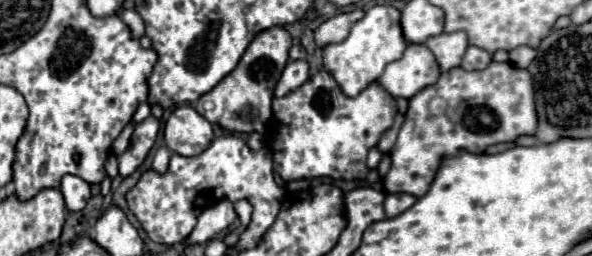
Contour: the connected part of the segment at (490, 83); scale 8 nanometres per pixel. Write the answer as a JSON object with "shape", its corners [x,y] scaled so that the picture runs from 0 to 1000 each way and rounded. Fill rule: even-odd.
{"shape":[[[829,242],[809,281],[762,266],[731,336],[721,336],[691,391],[684,477],[660,586],[660,664],[647,695],[647,734],[654,758],[688,750],[708,773],[725,742],[748,609],[765,609],[775,586],[816,602],[833,563],[867,555],[883,523],[904,523],[904,508],[900,305],[890,273],[877,273],[860,242]],[[735,383],[752,391],[745,445],[728,430]]]}

